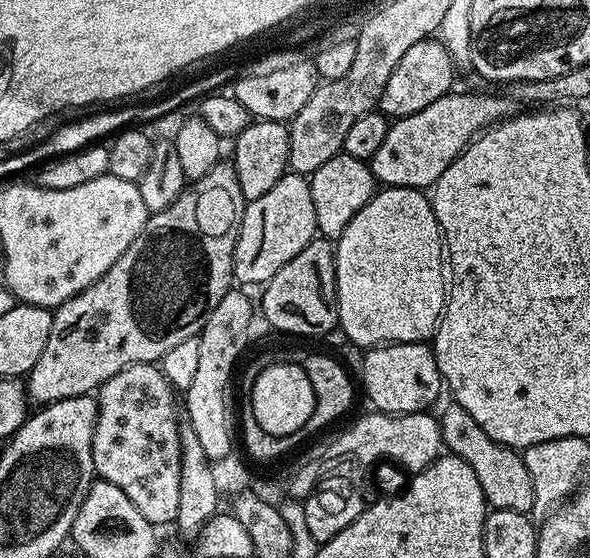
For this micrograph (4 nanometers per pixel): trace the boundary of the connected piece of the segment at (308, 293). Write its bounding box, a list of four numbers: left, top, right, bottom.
[261,238,338,336]

